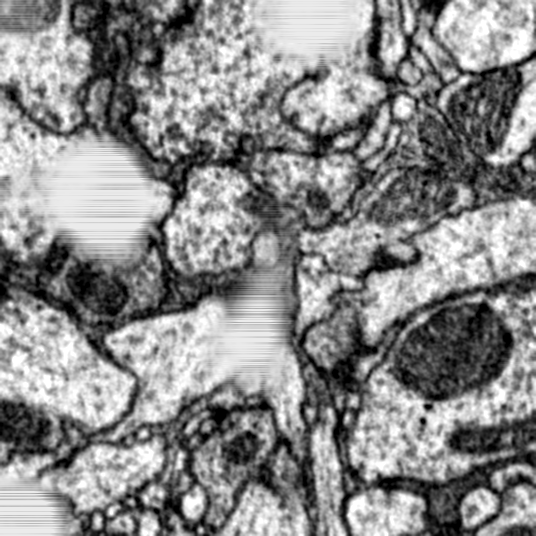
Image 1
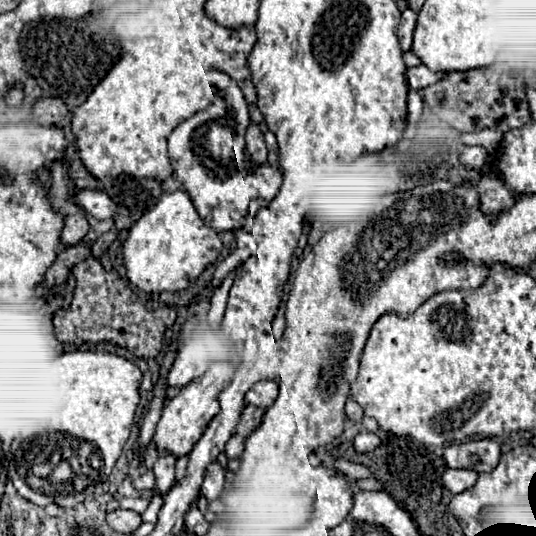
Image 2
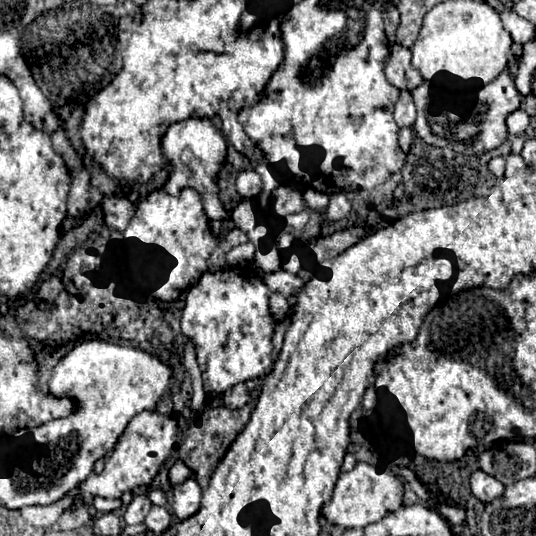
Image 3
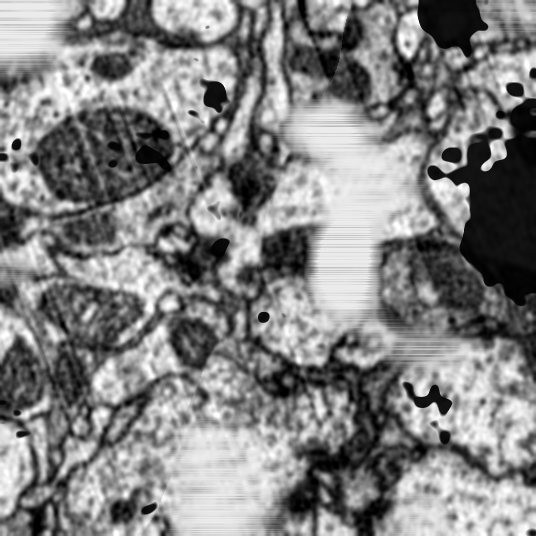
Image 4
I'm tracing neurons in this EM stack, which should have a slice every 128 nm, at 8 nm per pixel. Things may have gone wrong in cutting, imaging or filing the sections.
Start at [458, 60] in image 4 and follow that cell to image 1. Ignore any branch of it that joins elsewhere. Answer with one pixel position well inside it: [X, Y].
[155, 497]

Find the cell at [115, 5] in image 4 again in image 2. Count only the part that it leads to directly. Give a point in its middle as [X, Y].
[457, 481]

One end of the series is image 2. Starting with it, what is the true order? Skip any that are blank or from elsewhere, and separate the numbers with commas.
2, 3, 1, 4

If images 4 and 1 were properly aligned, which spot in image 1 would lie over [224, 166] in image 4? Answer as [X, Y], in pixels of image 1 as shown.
[332, 372]

